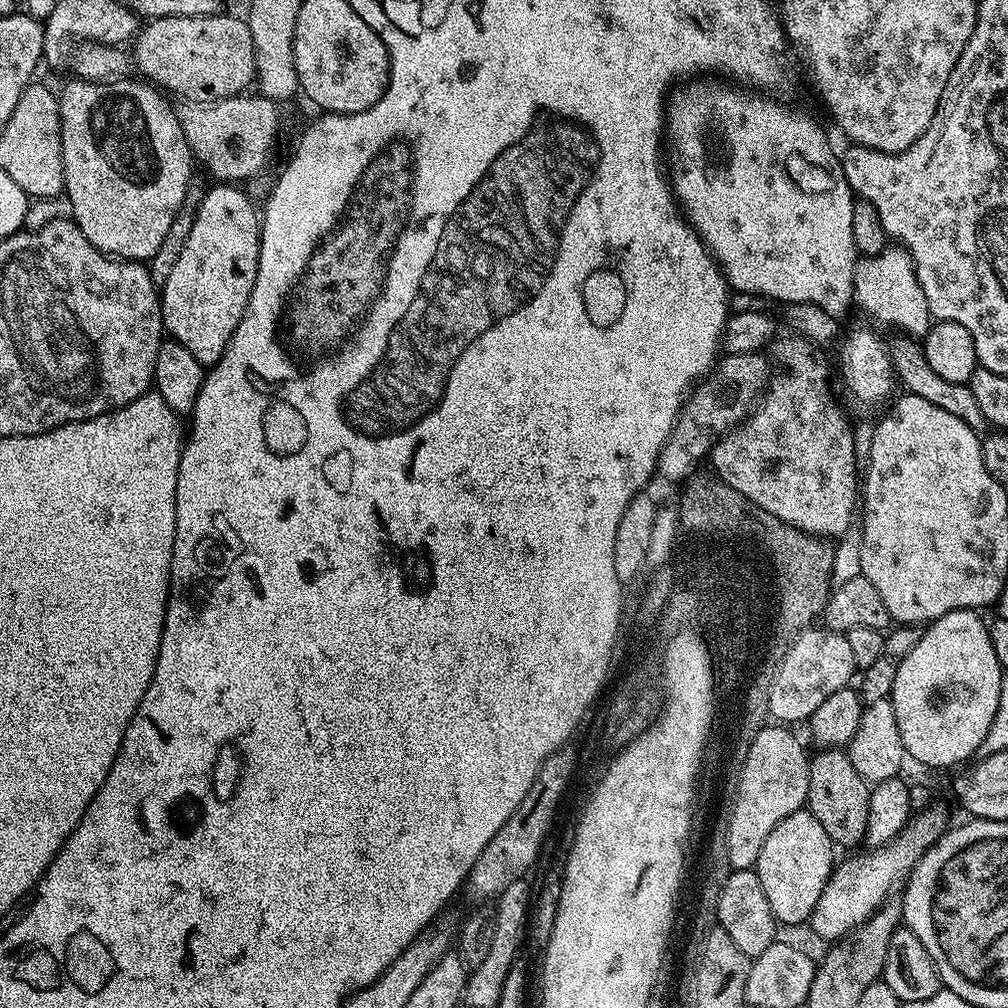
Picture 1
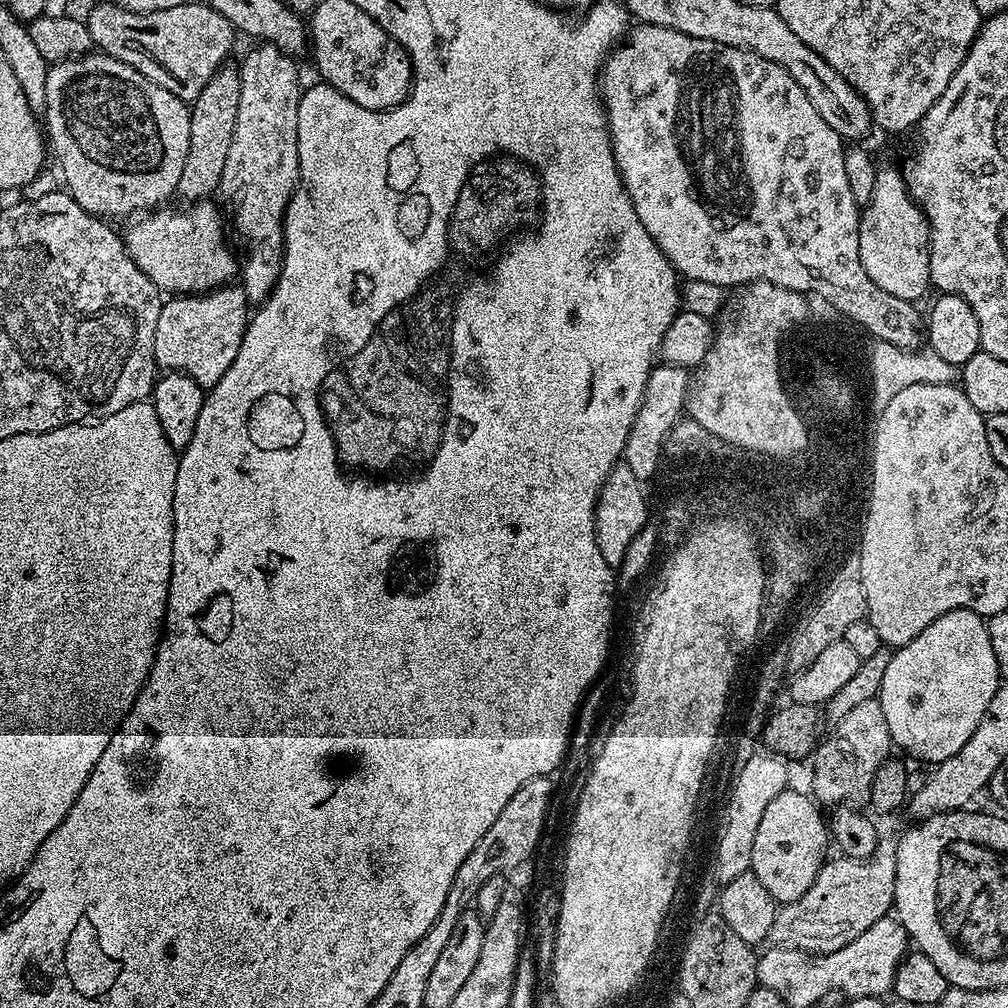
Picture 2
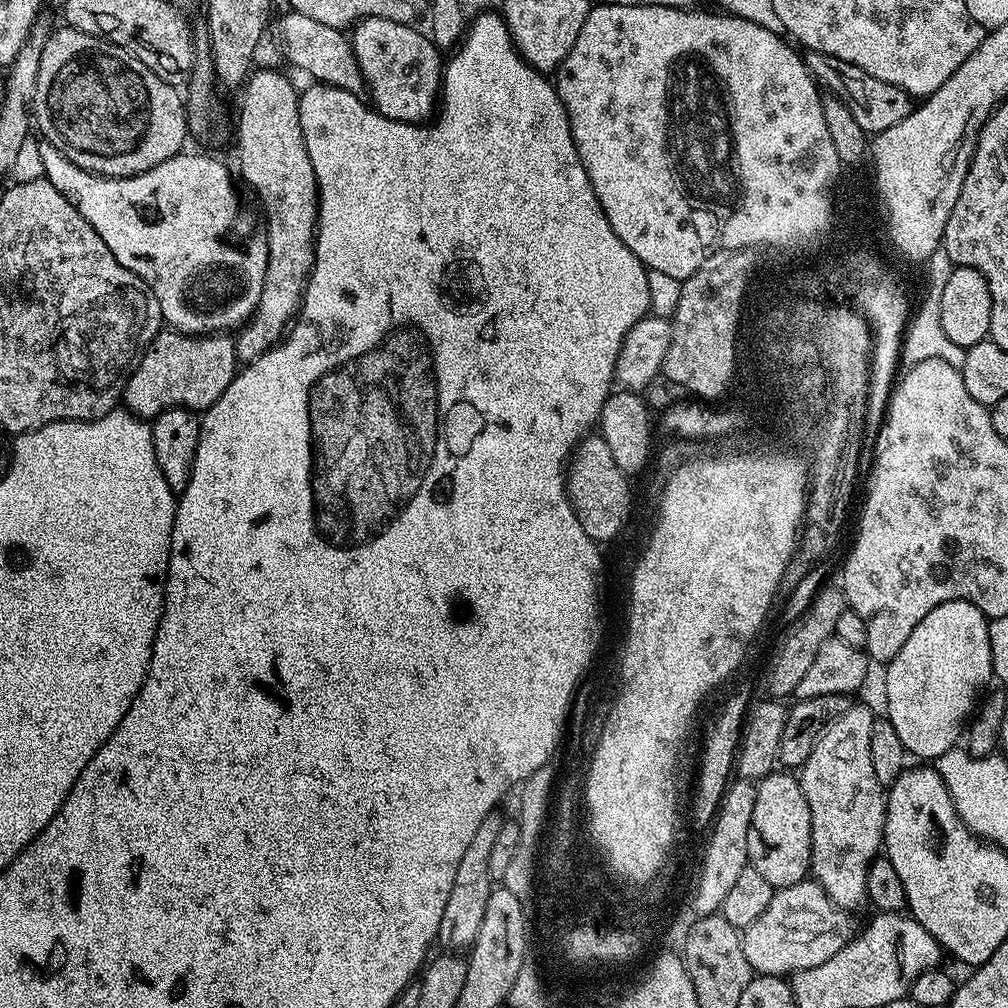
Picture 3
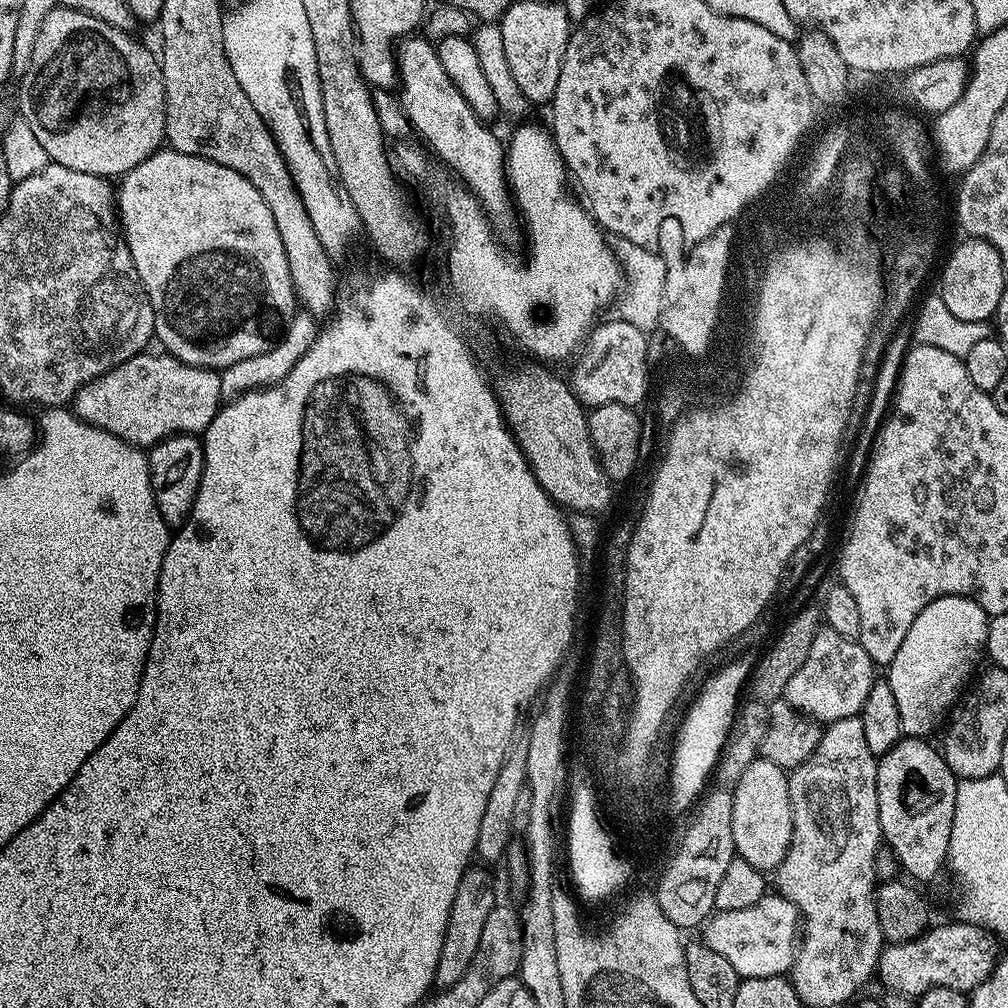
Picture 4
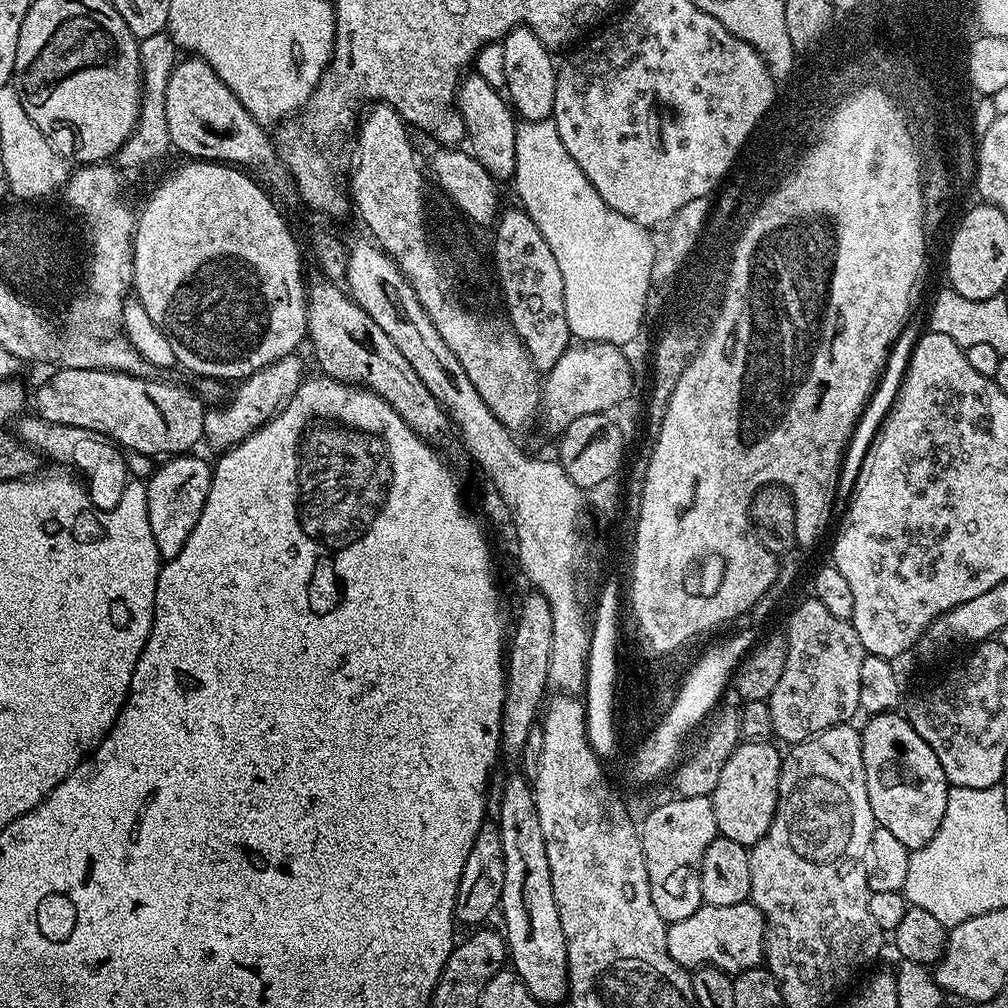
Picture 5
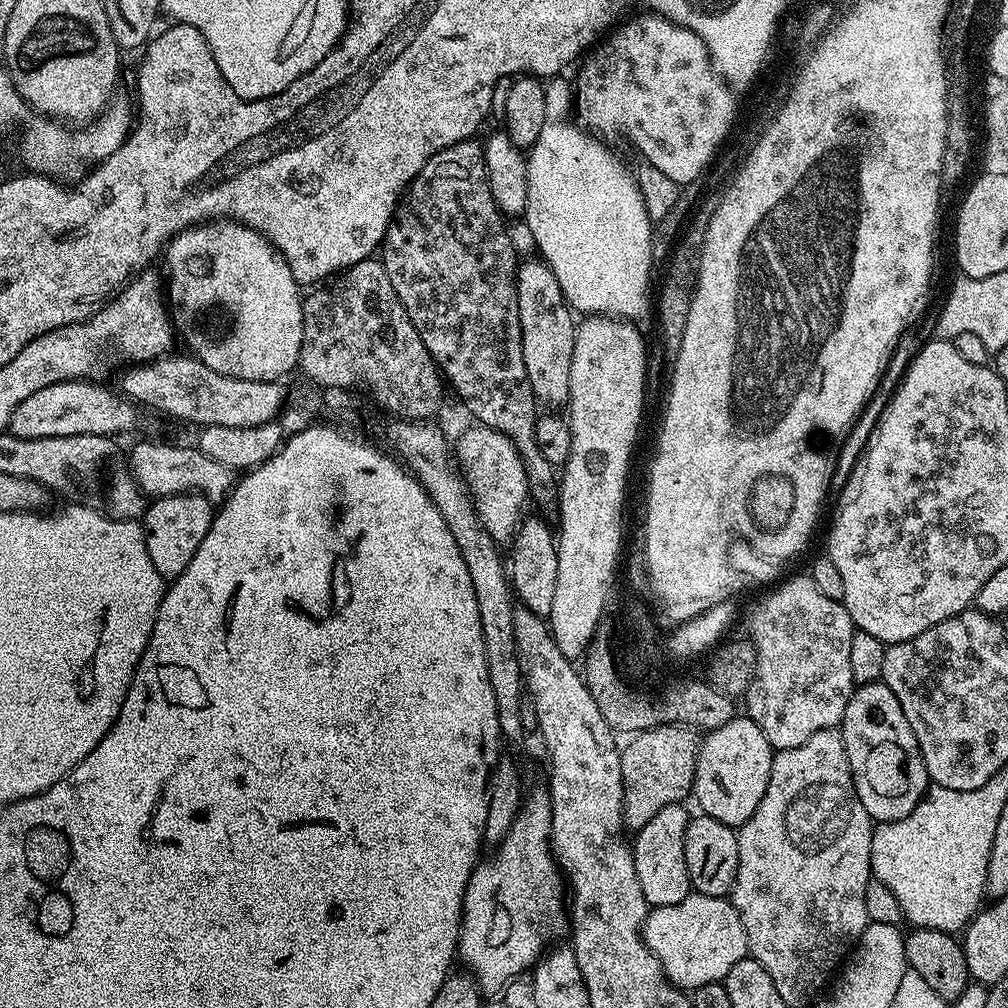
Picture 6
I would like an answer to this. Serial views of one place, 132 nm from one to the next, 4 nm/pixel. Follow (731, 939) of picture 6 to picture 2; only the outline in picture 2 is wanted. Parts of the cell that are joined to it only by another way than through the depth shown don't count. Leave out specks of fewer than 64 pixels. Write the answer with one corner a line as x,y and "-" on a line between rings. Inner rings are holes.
881,838
874,854
868,860
850,860
839,858
840,860
825,859
824,864
818,870
818,878
814,878
814,886
798,898
798,902
790,902
783,905
777,911
774,918
774,926
770,930
768,940
773,945
782,948
797,948
800,952
809,954
823,954
842,950
858,934
870,930
874,922
881,920
883,916
889,915
894,908
894,882
896,881
896,840

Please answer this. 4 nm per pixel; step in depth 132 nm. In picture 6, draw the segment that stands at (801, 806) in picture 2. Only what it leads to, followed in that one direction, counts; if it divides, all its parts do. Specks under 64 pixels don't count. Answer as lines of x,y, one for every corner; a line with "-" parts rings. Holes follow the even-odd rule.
737,715
735,720
726,722
724,726
711,729
701,739
700,750
696,753
696,777
692,783
691,795
696,796
696,804
703,815
714,818
726,826
739,829
758,810
758,802
762,802
762,794
766,794
766,782
770,782
770,766
774,750
766,742
762,730
747,715

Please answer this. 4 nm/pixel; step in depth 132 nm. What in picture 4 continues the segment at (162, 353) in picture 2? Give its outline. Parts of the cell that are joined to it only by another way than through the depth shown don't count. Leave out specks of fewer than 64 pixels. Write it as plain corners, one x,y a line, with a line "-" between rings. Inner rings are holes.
145,350
139,356
111,368
105,376
100,376
79,388
74,401
74,411
79,420
98,426
141,450
151,449
153,444
166,439
167,436
204,433
222,407
220,372
190,366
167,354
151,356
150,353
151,351

